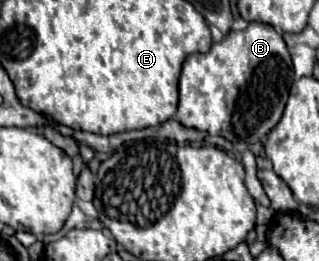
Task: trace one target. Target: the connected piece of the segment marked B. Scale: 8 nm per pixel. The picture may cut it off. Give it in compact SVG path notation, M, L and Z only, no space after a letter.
M253 23L245 31L229 31L229 35L221 43L213 43L207 53L195 53L185 59L179 81L179 107L175 121L187 129L197 129L207 135L223 135L231 143L243 141L247 145L255 145L279 123L291 85L293 65L281 33L269 25Z

